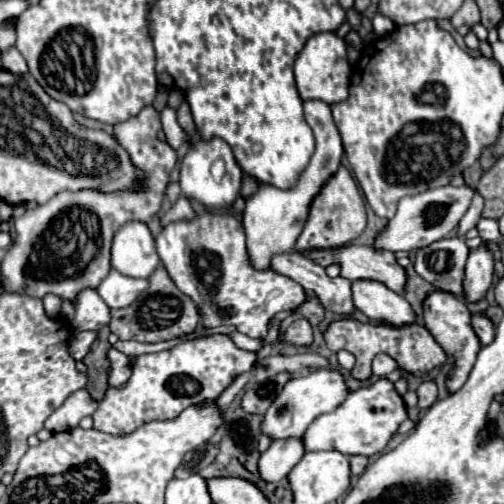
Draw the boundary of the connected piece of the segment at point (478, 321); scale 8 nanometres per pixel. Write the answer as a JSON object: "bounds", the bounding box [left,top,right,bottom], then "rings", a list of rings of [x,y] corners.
{"bounds":[472,314,494,346],"rings":[[[474,314],[472,316],[472,326],[476,328],[476,336],[480,338],[480,342],[486,346],[494,340],[494,324],[488,316],[484,314]]]}

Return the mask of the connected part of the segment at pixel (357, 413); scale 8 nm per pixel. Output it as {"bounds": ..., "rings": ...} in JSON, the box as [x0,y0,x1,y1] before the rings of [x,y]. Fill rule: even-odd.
{"bounds":[304,378,408,456],"rings":[[[380,378],[372,386],[362,386],[356,392],[350,392],[348,400],[344,400],[344,404],[340,404],[340,408],[336,408],[334,412],[318,416],[304,434],[304,446],[308,452],[338,450],[344,454],[372,456],[386,448],[386,444],[392,440],[398,426],[406,418],[408,412],[402,396],[394,388],[394,382]]]}

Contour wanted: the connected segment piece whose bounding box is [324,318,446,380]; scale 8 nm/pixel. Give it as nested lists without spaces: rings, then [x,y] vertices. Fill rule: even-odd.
[[[344,318],[344,320],[332,322],[328,326],[324,338],[326,338],[326,344],[330,350],[348,350],[356,356],[356,366],[352,370],[352,376],[358,380],[366,380],[372,376],[370,364],[372,364],[372,358],[380,352],[392,356],[402,370],[412,372],[412,374],[426,374],[428,370],[438,368],[446,362],[446,352],[440,348],[440,344],[434,340],[434,336],[424,326],[418,326],[418,324],[410,324],[404,328],[390,328],[380,322],[362,324],[358,320]]]

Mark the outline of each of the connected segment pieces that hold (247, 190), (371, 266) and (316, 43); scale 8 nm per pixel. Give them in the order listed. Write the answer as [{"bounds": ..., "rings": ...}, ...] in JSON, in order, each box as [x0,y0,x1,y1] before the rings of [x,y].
[{"bounds":[240,174,260,200],"rings":[[[244,174],[244,178],[242,178],[242,188],[240,188],[240,196],[242,196],[244,200],[250,198],[250,196],[258,190],[258,186],[260,186],[260,182],[258,182],[254,176]]]},{"bounds":[310,246,408,294],"rings":[[[342,246],[332,252],[316,252],[310,258],[324,268],[338,262],[342,266],[340,276],[348,280],[376,280],[392,292],[404,294],[408,276],[392,252],[376,252],[372,246]]]},{"bounds":[294,32,350,104],"rings":[[[320,32],[308,38],[294,62],[296,84],[302,100],[322,100],[334,104],[348,98],[350,86],[350,64],[346,58],[346,44],[334,32]]]}]

